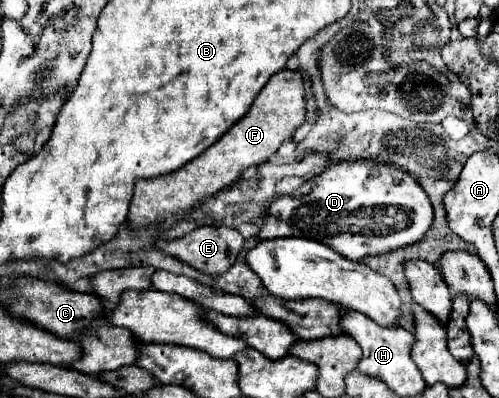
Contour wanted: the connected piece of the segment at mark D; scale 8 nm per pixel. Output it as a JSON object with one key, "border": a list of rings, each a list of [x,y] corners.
{"border":[[[376,160],[336,162],[296,192],[274,198],[258,238],[304,236],[328,244],[348,260],[362,260],[368,254],[384,254],[418,242],[428,232],[432,216],[432,204],[420,184],[398,166]]]}

